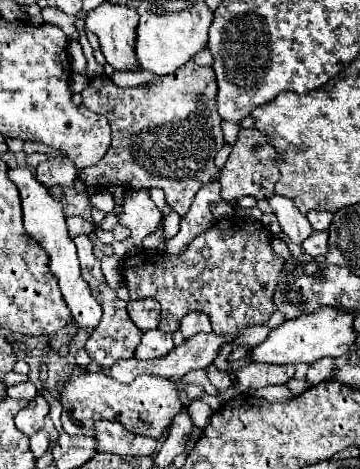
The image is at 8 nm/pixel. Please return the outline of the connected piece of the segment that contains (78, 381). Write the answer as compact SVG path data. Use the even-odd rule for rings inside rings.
M86 372L70 376L64 384L56 384L62 402L62 428L72 436L94 436L94 422L110 420L120 422L128 432L140 436L160 438L180 412L178 386L158 376L140 376L132 384L120 384L104 372Z

